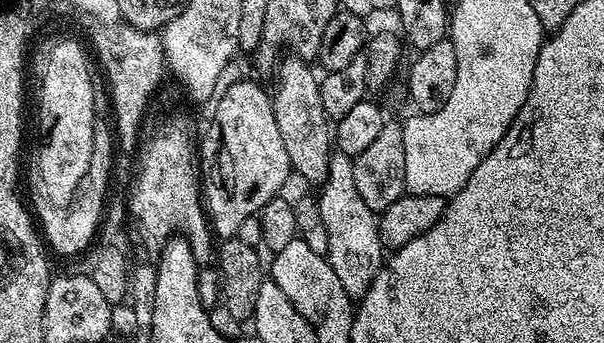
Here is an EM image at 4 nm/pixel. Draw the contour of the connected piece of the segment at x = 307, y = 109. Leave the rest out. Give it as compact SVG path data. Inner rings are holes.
M297 55L283 56L277 66L278 90L273 90L272 100L276 127L280 127L280 136L284 138L291 170L304 175L311 183L322 183L332 156L332 121L326 116L320 99L319 74L314 74L310 65L309 60Z

